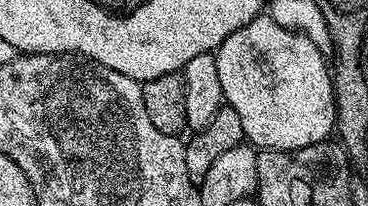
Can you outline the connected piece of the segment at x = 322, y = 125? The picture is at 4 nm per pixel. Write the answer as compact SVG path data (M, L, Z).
M257 17L251 19L246 25L242 25L242 29L230 33L230 37L226 37L226 41L222 41L222 45L216 48L214 54L218 65L218 81L222 81L224 102L234 109L234 113L238 113L238 117L242 117L244 137L251 146L270 151L293 151L294 149L302 149L306 145L323 143L333 134L336 126L336 98L332 96L333 72L330 70L329 60L328 63L324 60L326 59L325 52L320 51L307 36L295 29L284 28L269 17Z

